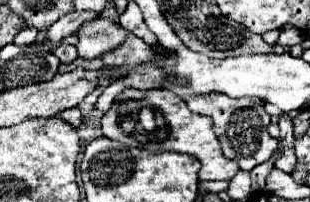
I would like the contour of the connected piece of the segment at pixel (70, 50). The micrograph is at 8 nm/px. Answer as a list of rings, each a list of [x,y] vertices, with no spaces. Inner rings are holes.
[[[59,45],[59,47],[53,51],[53,55],[55,55],[61,63],[65,63],[65,65],[77,59],[77,51],[75,51],[73,45]]]

